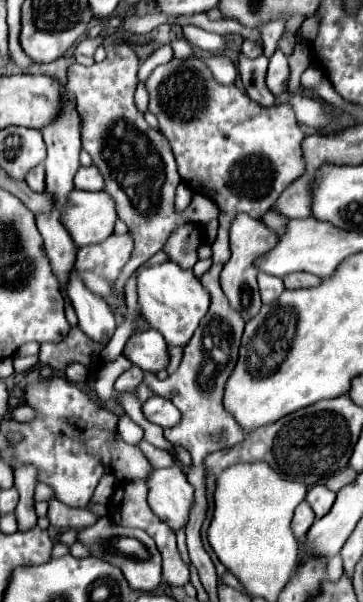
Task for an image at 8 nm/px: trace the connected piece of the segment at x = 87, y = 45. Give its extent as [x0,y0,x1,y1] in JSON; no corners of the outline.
[74,36,104,53]

